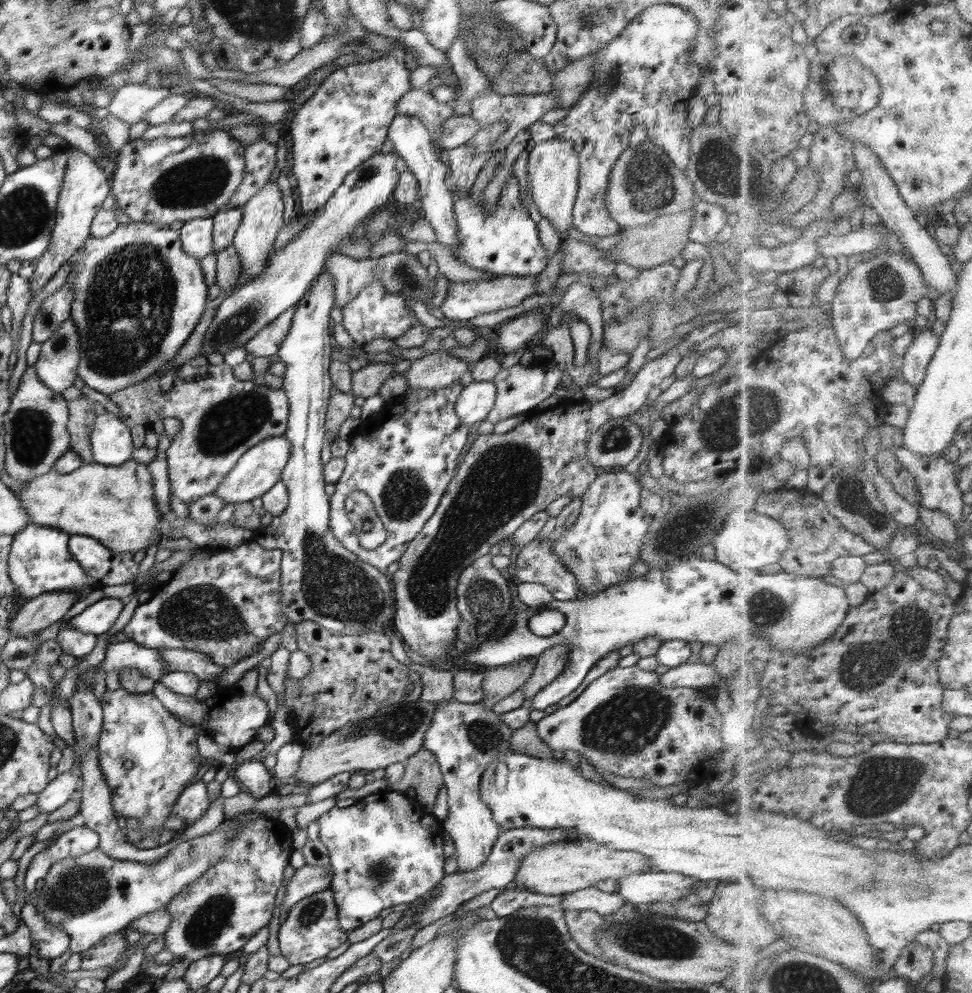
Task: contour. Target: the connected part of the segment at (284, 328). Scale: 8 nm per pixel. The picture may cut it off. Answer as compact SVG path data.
M286 310L280 317L260 330L244 346L246 352L254 357L272 357L279 352L280 344L288 335L295 310Z

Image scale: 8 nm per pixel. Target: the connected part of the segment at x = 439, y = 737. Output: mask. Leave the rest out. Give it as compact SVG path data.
M452 698L434 704L437 709L432 724L426 730L423 748L434 754L443 775L448 815L441 822L441 827L453 838L458 871L471 871L488 858L502 832L492 818L490 808L480 798L480 779L494 758L511 750L512 743L509 740L514 730L501 721L501 715L492 709L485 710L482 703L462 703Z

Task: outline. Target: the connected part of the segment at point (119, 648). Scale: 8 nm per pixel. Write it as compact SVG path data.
M134 641L109 643L105 652L105 659L98 667L91 667L82 671L76 687L84 683L89 690L93 690L93 678L96 672L122 670L123 668L137 668L141 673L155 681L160 681L167 673L164 659L159 649L140 646Z

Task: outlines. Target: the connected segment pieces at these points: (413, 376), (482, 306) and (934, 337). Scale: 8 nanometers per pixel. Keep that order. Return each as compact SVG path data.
M440 350L412 361L410 368L402 375L407 378L410 389L438 390L458 382L470 367L471 364L464 359Z
M499 276L498 278L488 280L488 282L484 282L484 280L480 282L454 282L449 286L440 310L444 313L444 319L446 318L450 321L469 321L484 313L514 308L522 304L526 298L534 295L536 288L538 288L536 277L528 278L528 276L524 276L524 278L518 278L518 276Z
M931 323L928 327L917 330L915 344L910 348L910 350L908 350L908 354L906 354L905 357L905 366L902 368L906 380L910 381L913 385L916 385L918 388L925 383L929 366L936 357L938 349L940 349L940 342L942 342L942 338L932 330Z

